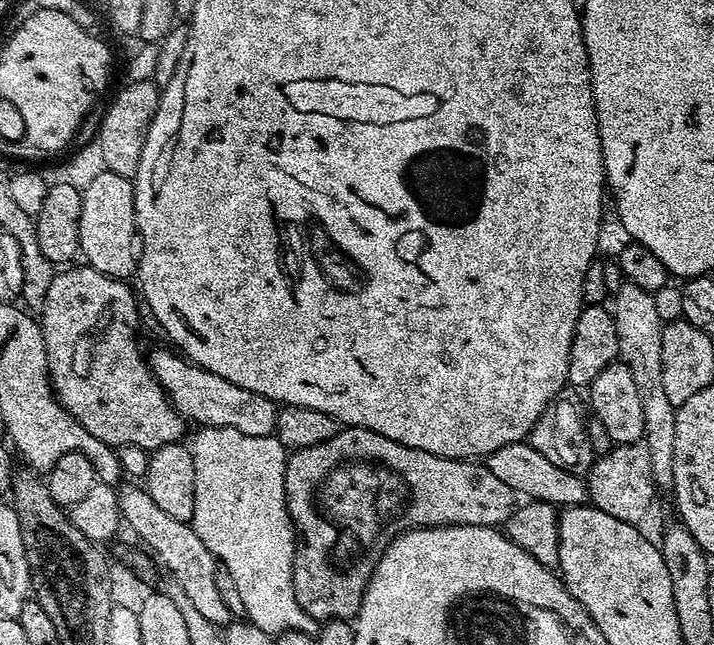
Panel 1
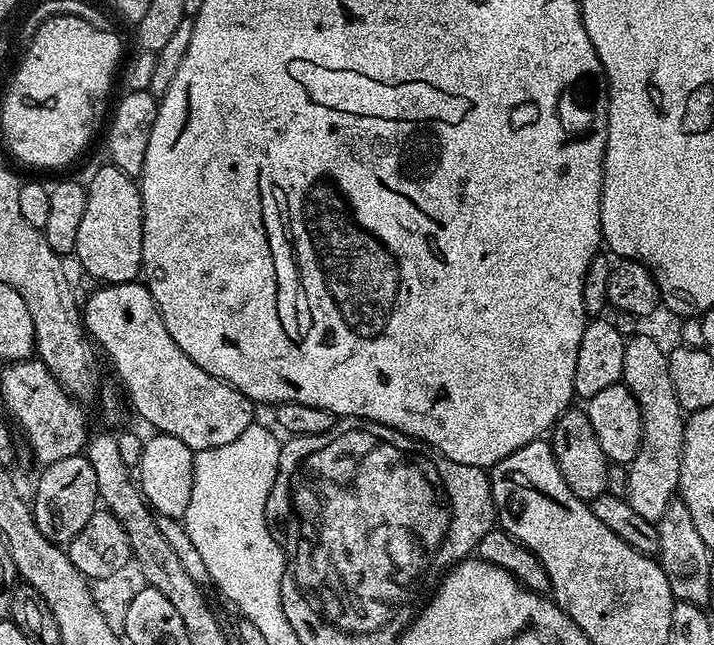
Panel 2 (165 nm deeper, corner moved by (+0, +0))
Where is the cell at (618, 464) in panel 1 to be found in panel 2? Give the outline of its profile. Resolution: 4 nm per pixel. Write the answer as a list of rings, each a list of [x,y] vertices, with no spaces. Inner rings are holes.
[[[637,334],[624,345],[624,378],[622,383],[636,394],[640,417],[644,423],[640,449],[627,465],[628,492],[626,499],[637,514],[653,522],[666,514],[668,501],[677,495],[680,486],[680,463],[684,449],[685,413],[674,394],[668,356],[652,336]]]

